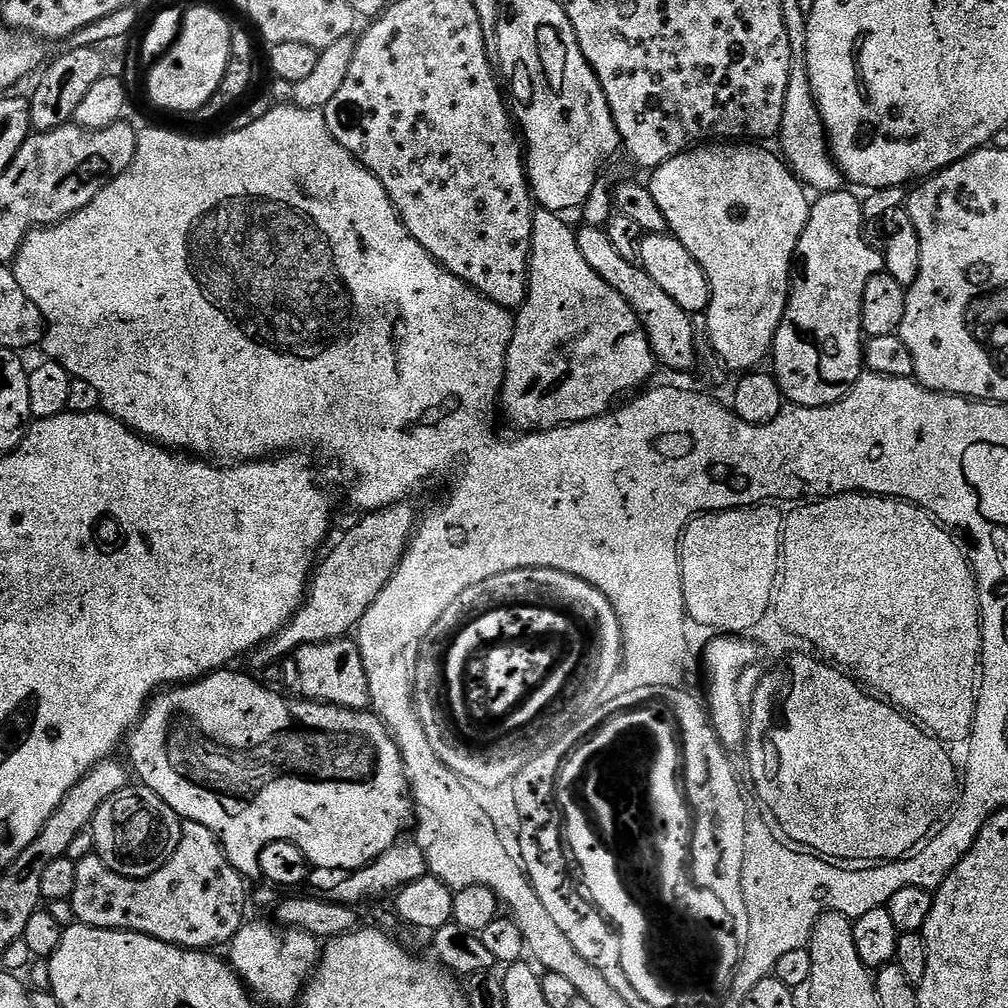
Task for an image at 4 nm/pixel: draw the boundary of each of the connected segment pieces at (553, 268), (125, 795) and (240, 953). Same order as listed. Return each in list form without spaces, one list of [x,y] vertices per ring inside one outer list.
[[[536,210],[532,214],[528,296],[514,316],[499,402],[509,422],[517,424],[520,430],[562,428],[583,420],[595,420],[597,416],[605,415],[617,403],[615,400],[619,396],[627,397],[643,389],[643,384],[658,369],[652,343],[634,310],[626,298],[622,298],[622,294],[610,286],[610,282],[594,274],[586,258],[582,258],[582,250],[578,250],[573,225],[568,225],[564,220],[567,219],[558,212]]]
[[[129,786],[123,788],[114,798],[106,798],[98,810],[98,814],[92,819],[90,837],[96,843],[95,855],[102,858],[102,862],[110,870],[114,870],[123,876],[129,876],[135,880],[146,878],[166,862],[178,850],[182,821],[154,790],[143,786]]]
[[[246,922],[230,942],[230,963],[244,981],[249,992],[268,1004],[292,1004],[300,999],[304,985],[312,978],[320,963],[322,944],[319,939],[299,928]]]

